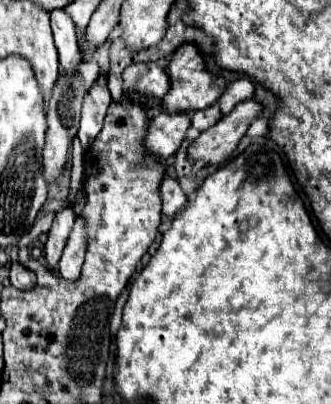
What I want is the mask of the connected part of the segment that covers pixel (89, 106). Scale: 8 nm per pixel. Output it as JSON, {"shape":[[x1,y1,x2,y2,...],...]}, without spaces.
{"shape":[[100,72,98,80,88,90,88,94,84,98,84,106,82,106,82,120,80,120,80,128,78,128,78,138,84,148,88,148,92,144,92,140,98,136,110,102,112,102,112,98,110,98,110,92,106,86,106,74]]}

